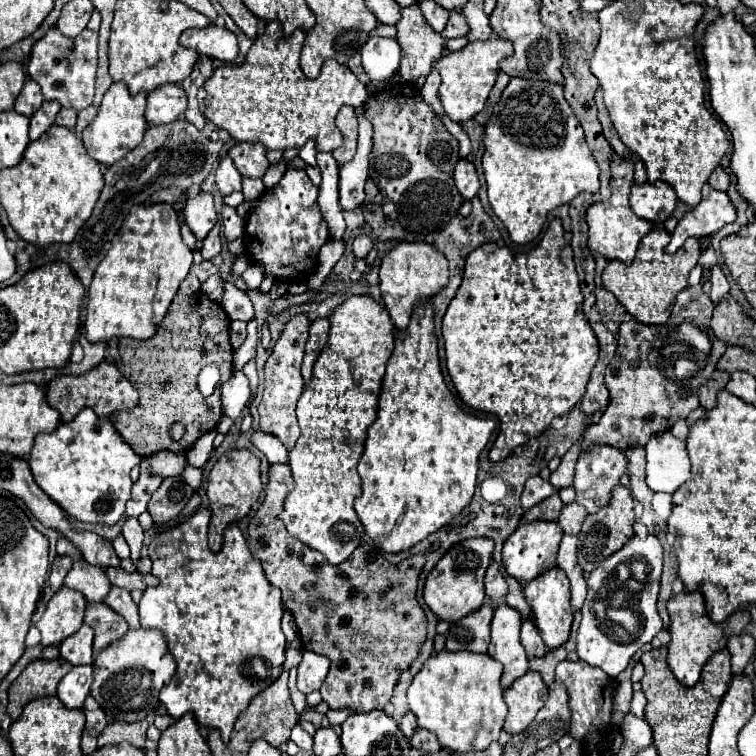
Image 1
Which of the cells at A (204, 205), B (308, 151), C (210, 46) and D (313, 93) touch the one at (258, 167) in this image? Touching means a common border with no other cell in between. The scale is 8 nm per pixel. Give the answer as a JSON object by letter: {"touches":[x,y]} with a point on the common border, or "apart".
{"A":"apart","B":"apart","C":"apart","D":{"touches":[255,142]}}

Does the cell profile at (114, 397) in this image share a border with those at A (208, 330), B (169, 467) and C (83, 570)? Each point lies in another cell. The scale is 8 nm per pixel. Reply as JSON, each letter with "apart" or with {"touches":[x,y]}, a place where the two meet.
{"A":{"touches":[133,386]},"B":"apart","C":"apart"}

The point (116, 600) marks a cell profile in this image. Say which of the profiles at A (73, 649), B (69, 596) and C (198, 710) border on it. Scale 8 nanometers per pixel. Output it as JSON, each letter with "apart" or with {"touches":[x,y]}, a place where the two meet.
{"A":"apart","B":"apart","C":{"touches":[139,615]}}

